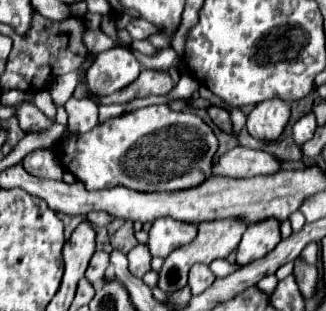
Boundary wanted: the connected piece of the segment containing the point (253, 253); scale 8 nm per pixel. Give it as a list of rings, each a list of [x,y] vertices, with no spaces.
[[[260,221],[256,225],[248,225],[238,249],[236,261],[238,265],[248,265],[266,253],[270,253],[280,241],[280,223],[278,221]]]

